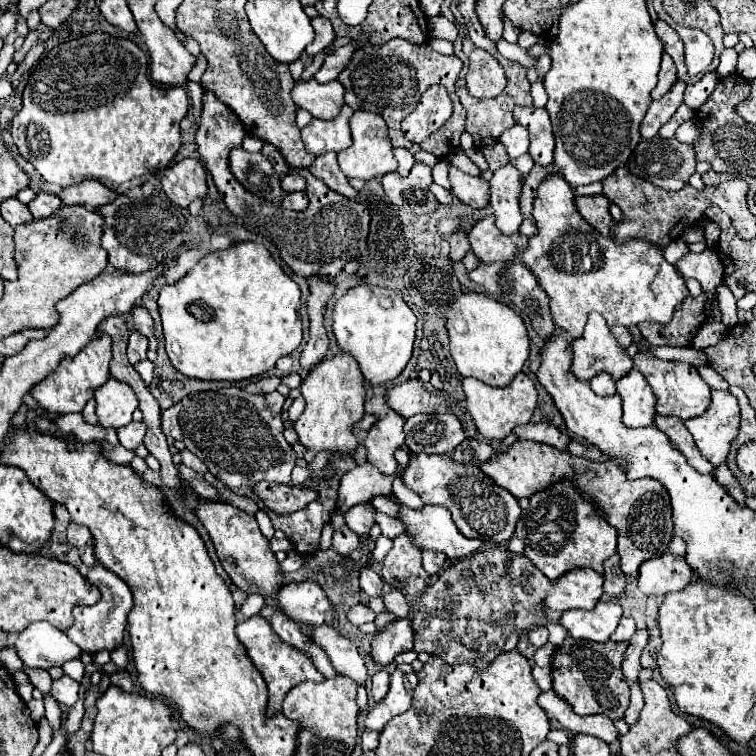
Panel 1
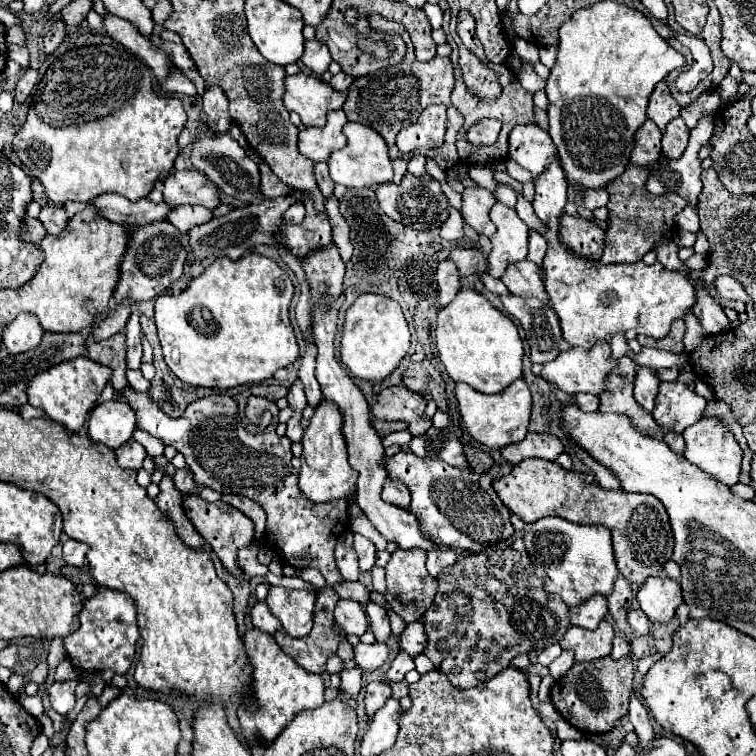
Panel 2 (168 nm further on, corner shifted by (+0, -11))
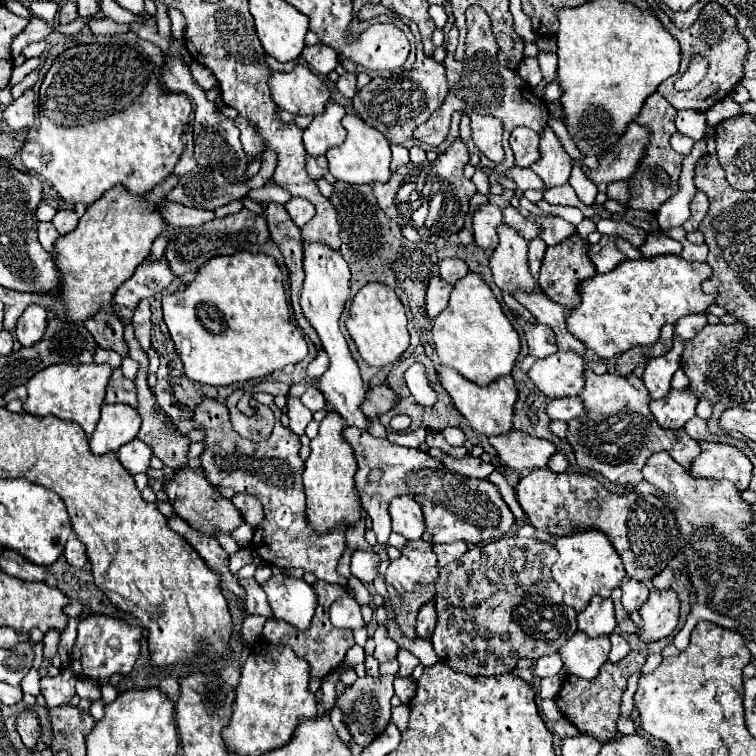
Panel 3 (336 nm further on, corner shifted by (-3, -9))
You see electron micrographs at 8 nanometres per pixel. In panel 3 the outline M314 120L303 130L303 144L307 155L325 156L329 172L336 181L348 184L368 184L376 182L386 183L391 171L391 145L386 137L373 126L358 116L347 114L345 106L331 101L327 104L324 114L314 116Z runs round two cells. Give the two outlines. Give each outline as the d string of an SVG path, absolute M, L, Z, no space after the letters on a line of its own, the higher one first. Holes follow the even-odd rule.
M331 101L324 114L314 116L314 120L303 130L303 144L307 155L325 156L334 146L340 146L346 138L346 129L341 120L347 115L345 106Z
M355 113L345 115L341 123L346 129L346 138L340 146L330 148L325 155L330 174L334 176L336 181L348 184L373 185L376 182L386 183L390 175L393 174L391 171L391 145L386 137L373 126L368 126Z

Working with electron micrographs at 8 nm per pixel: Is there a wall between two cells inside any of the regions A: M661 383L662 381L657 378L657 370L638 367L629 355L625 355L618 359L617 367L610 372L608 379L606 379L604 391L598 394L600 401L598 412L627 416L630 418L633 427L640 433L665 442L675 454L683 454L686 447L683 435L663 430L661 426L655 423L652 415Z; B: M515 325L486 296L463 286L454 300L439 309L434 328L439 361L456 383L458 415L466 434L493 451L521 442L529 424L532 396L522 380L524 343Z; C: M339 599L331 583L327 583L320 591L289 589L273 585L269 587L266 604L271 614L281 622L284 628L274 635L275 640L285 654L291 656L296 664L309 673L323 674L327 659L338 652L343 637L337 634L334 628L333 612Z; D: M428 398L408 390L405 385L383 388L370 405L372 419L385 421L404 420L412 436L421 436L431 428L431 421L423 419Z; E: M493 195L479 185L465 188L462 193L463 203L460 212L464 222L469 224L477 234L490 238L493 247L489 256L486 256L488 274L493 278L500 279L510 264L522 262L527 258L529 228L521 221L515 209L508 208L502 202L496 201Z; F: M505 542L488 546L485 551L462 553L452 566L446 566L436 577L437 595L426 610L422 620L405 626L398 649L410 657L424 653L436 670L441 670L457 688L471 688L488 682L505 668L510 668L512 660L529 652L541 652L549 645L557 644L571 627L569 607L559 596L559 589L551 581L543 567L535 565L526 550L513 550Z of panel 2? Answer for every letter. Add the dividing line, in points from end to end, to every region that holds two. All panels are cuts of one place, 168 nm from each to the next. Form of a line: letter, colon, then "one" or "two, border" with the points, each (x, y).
A: two, border (638, 367), (634, 375), (633, 397), (651, 413)
B: two, border (521, 378), (514, 379), (494, 393), (484, 393), (468, 383), (456, 383)
C: two, border (318, 591), (312, 610), (313, 622), (308, 633), (302, 637), (293, 637), (283, 631)
D: one
E: two, border (496, 201), (489, 210), (489, 219), (495, 227), (490, 238)
F: two, border (422, 620), (427, 637), (423, 652)

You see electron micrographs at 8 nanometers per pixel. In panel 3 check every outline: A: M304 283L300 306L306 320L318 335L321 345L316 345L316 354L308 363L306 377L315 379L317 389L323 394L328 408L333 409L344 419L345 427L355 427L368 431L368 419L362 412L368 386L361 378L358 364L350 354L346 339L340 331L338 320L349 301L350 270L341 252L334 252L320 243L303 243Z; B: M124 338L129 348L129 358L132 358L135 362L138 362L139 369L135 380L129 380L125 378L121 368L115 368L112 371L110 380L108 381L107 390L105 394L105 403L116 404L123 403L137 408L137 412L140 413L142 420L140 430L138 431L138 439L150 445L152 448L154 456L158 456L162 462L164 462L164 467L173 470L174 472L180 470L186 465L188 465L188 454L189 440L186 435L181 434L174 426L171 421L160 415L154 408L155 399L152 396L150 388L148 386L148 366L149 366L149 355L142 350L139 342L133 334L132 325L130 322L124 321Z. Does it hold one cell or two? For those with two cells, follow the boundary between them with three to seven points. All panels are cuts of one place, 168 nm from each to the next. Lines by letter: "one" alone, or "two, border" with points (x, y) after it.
A: two, border (321, 344), (327, 355), (328, 366), (315, 379)
B: two, border (133, 380), (138, 399), (137, 409)

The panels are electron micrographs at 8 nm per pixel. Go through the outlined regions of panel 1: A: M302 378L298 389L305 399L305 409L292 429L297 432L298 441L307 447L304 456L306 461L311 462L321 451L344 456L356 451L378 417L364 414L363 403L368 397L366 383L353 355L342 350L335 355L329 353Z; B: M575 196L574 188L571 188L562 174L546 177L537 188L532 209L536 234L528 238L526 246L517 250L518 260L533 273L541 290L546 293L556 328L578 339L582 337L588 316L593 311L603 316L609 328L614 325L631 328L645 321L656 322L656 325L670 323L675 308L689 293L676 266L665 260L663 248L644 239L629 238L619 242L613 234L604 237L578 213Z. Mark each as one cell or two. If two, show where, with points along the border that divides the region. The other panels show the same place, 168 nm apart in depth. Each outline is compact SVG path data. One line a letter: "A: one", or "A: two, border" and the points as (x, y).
A: two, border (364, 414), (351, 427), (352, 435), (359, 443)
B: one

